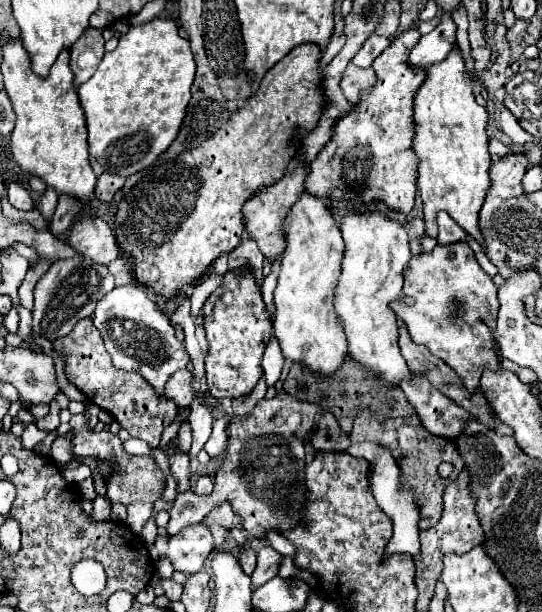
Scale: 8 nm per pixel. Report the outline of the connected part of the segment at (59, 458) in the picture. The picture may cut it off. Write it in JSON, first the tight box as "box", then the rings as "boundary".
{"box":[52,433,72,465],"boundary":[[[66,433],[62,437],[58,437],[52,445],[52,459],[58,465],[66,465],[68,461],[72,461],[72,449],[70,449],[70,441],[72,441],[72,433]]]}

